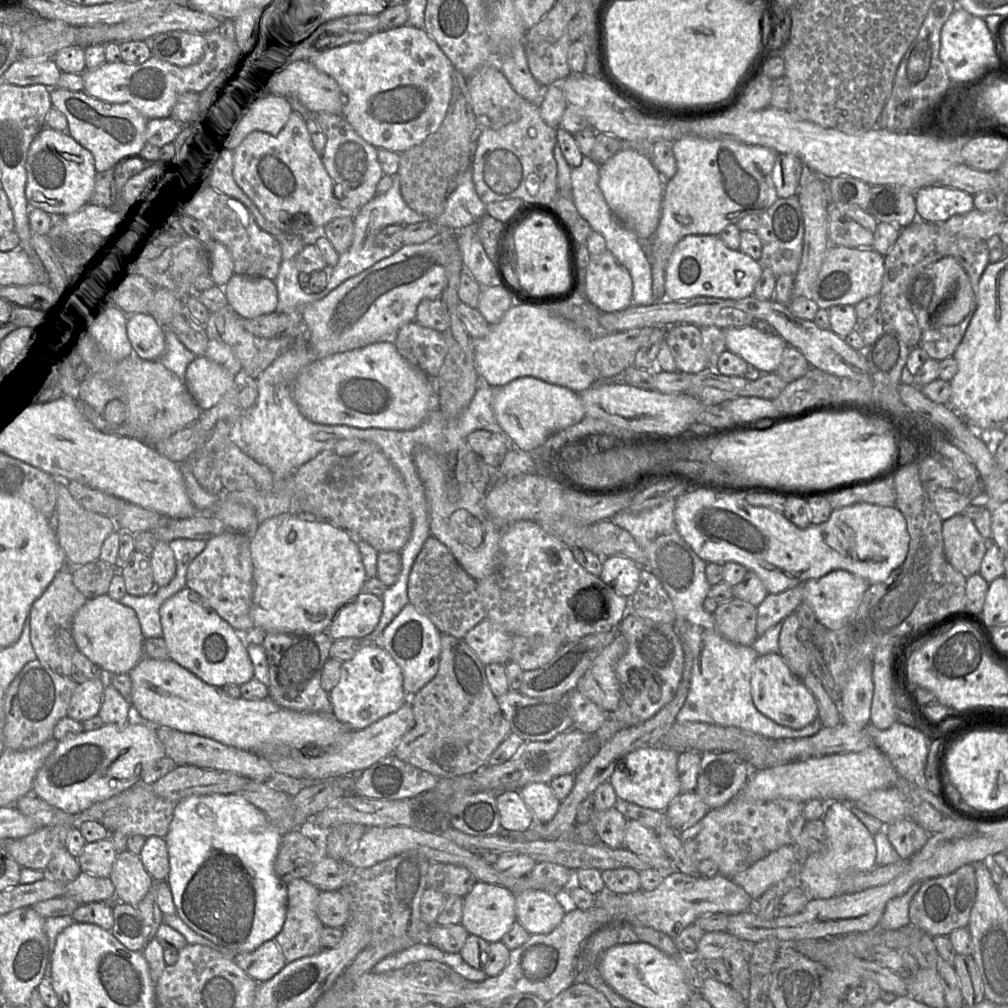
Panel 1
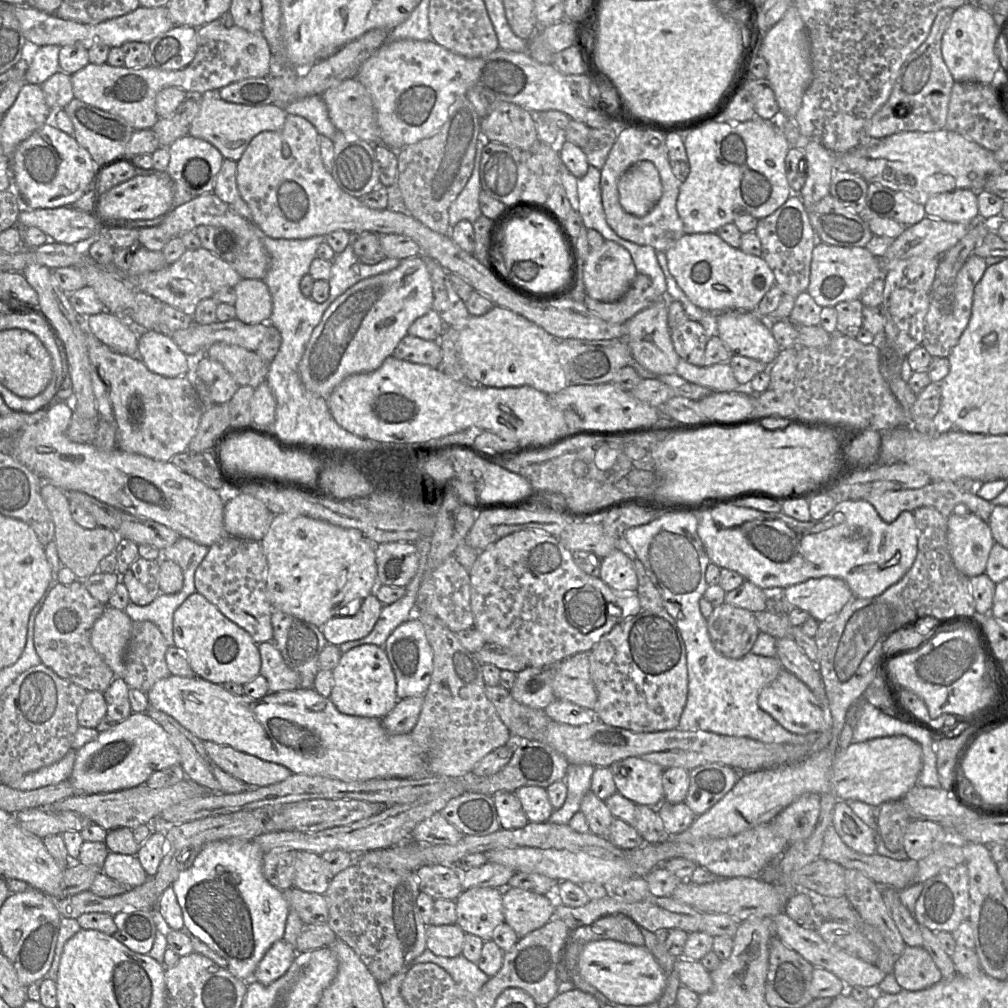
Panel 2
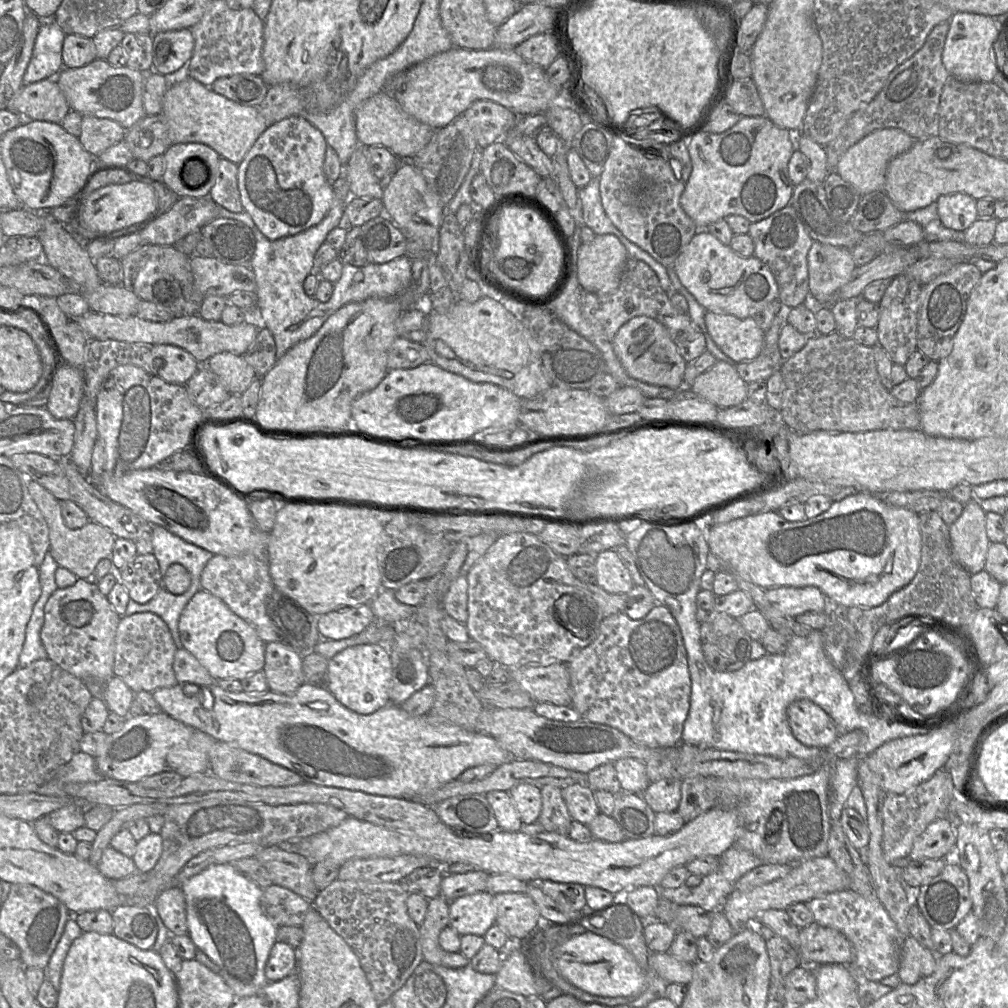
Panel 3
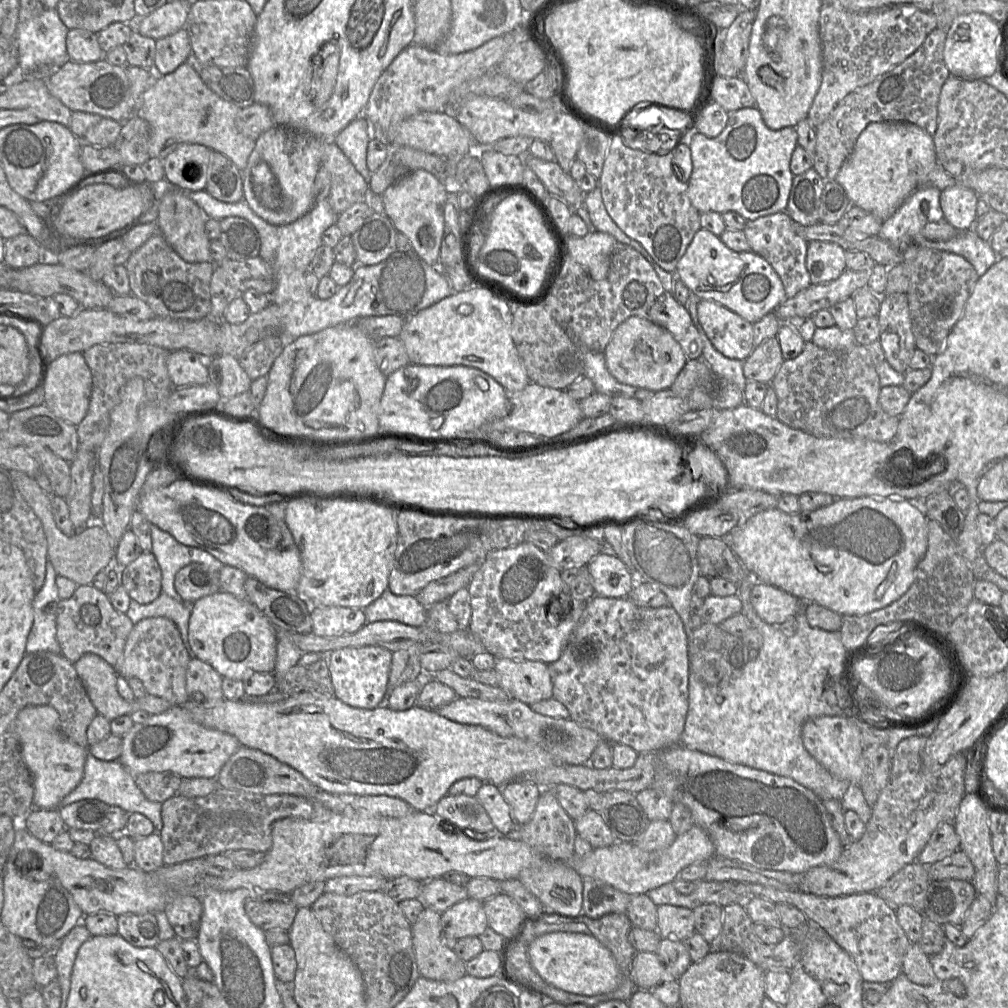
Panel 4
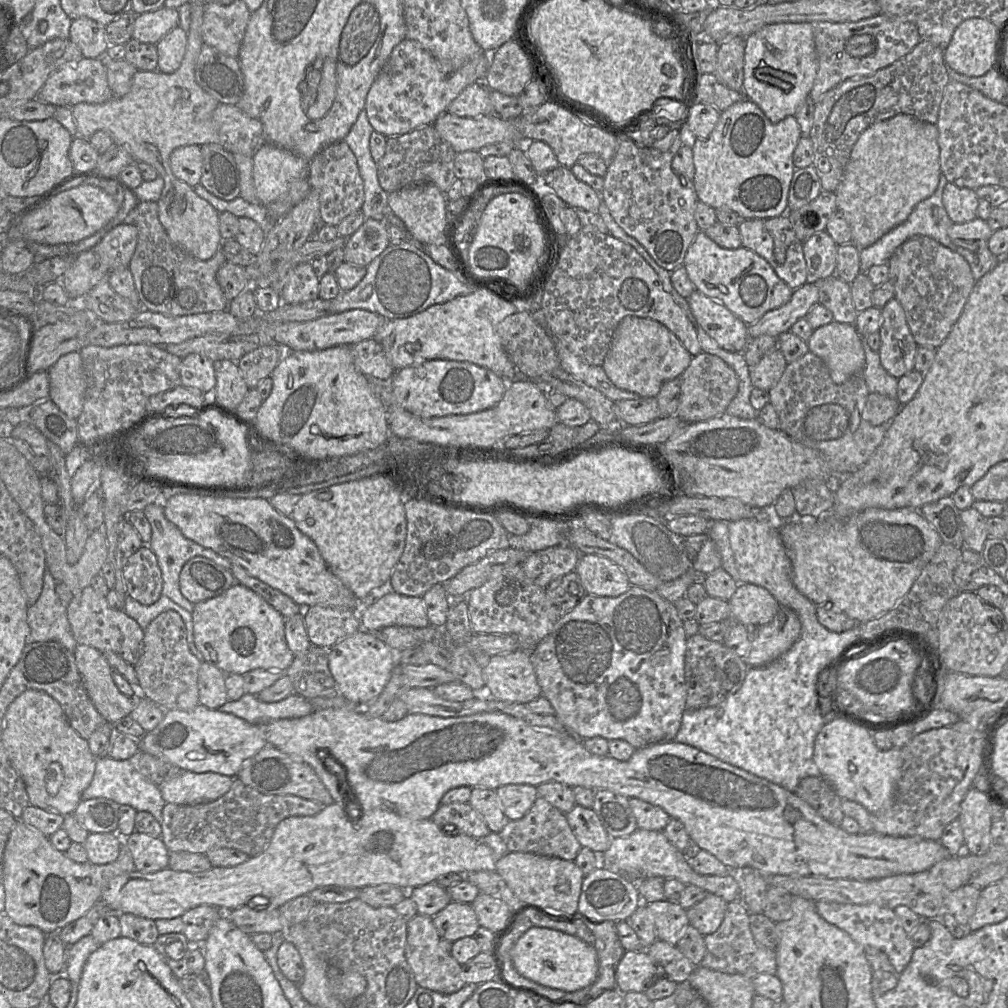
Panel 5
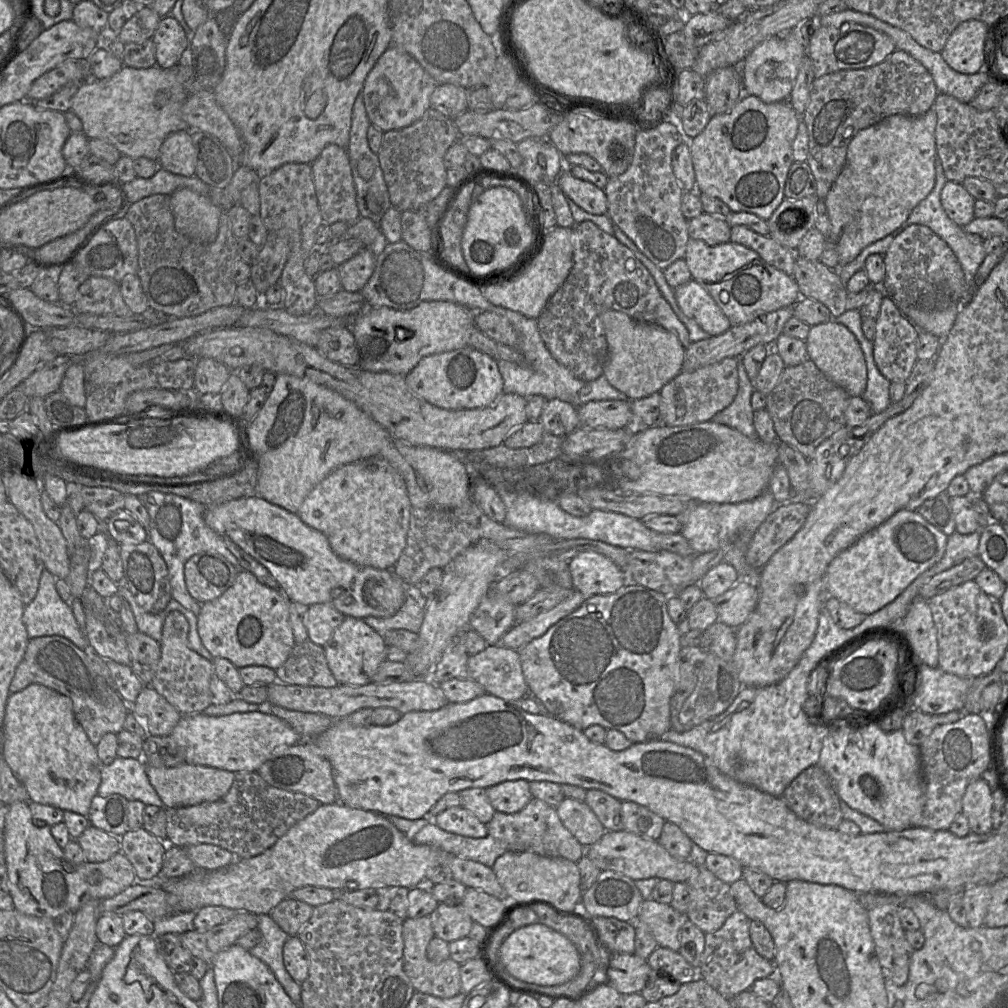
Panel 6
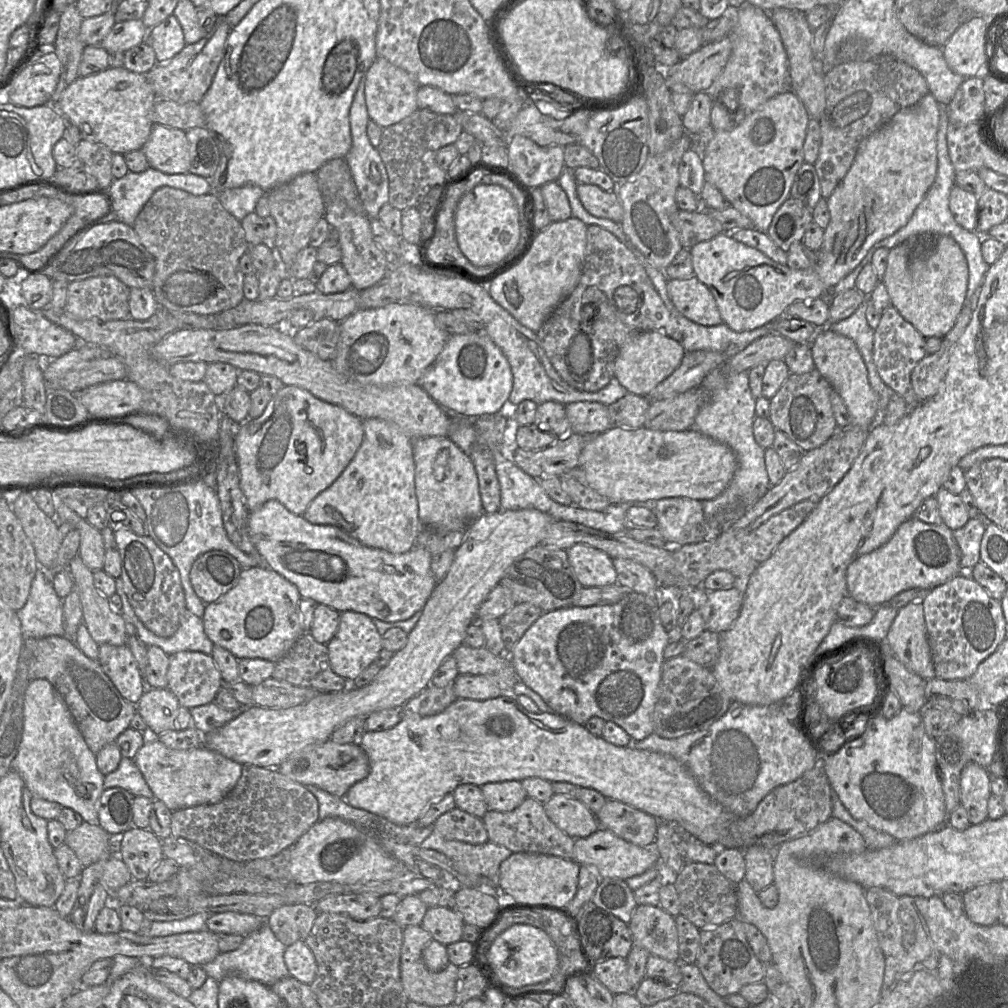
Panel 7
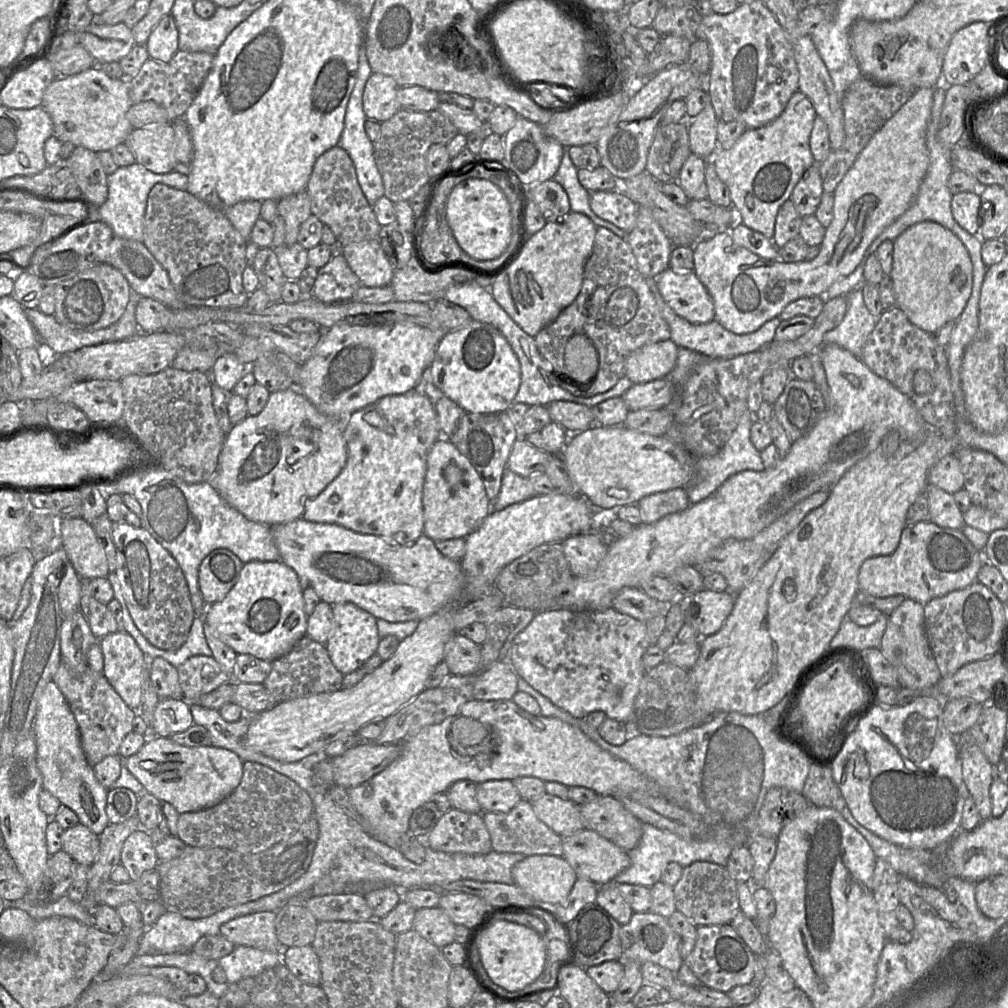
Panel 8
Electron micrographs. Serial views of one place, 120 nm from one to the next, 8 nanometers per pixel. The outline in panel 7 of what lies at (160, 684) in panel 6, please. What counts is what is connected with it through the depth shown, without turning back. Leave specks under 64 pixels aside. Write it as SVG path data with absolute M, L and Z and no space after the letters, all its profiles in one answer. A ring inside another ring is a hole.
M199 651L169 655L167 680L167 689L188 709L213 702L223 681L211 654Z

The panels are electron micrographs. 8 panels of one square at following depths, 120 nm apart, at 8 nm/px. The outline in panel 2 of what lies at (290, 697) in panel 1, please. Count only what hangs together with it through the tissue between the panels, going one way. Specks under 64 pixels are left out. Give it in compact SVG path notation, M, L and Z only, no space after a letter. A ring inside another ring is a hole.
M273 608L271 624L273 627L272 642L280 651L286 664L299 674L300 688L313 688L319 671L319 655L328 643L324 634L317 626Z

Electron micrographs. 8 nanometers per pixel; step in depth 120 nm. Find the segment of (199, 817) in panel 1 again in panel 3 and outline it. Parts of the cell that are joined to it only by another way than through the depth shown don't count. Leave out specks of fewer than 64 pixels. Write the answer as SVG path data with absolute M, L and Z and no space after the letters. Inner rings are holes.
M231 863L210 865L180 884L185 897L187 932L196 948L203 951L220 968L219 975L236 998L258 993L268 982L265 966L277 941L276 926L263 912L263 888L240 874Z

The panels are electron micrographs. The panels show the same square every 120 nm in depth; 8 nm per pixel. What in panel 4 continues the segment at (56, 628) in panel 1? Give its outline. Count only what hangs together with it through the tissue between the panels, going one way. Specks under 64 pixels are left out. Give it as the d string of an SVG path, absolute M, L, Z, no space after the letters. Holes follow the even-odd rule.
M92 584L78 585L73 595L58 603L56 628L61 654L75 663L86 653L103 658L113 668L122 658L127 638L134 626L126 613L117 611L109 596Z

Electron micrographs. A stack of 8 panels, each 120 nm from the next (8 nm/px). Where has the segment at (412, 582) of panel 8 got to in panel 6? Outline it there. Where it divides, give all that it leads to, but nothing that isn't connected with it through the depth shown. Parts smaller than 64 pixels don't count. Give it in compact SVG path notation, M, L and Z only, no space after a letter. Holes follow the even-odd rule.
M259 496L208 505L204 521L262 564L291 602L331 604L343 615L357 619L387 618L400 610L408 596L410 586L393 569L360 566L339 557L322 532L306 525L298 514Z

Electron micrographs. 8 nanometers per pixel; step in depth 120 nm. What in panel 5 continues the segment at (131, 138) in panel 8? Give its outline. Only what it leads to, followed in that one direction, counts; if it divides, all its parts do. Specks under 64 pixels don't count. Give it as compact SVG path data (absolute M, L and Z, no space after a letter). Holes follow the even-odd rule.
M199 145L176 148L170 155L170 168L176 178L191 187L200 184L202 154Z

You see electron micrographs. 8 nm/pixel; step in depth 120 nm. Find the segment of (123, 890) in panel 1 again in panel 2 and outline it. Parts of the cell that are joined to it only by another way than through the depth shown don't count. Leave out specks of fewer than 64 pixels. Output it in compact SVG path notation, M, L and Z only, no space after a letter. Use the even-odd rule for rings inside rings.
M109 852L102 866L102 872L130 888L137 887L148 879L136 855Z

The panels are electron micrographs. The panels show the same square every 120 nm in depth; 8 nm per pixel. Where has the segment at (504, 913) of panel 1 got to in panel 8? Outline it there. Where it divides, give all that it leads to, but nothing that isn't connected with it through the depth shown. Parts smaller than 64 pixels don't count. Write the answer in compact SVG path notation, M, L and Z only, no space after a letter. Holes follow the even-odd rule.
M440 907L417 909L413 930L440 949L455 942L456 924Z

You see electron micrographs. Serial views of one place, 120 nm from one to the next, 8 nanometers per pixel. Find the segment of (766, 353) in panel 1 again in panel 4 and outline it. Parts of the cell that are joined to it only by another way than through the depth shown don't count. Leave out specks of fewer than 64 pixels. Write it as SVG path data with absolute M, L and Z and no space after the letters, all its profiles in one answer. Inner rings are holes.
M701 299L699 321L713 346L730 359L745 361L752 351L753 324L713 300Z

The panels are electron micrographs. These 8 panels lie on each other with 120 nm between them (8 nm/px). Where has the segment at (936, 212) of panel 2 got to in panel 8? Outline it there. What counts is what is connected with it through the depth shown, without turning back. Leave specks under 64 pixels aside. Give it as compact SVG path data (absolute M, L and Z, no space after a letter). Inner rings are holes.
M965 191L952 196L951 210L956 222L971 235L978 235L982 222L978 222L981 200L978 191Z

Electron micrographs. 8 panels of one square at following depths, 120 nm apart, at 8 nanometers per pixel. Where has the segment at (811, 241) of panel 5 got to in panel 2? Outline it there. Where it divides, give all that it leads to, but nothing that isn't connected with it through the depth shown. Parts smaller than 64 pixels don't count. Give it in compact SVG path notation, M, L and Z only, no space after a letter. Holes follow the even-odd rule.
M818 242L812 251L810 282L807 293L823 307L859 299L864 291L882 276L880 260L866 247L839 247Z

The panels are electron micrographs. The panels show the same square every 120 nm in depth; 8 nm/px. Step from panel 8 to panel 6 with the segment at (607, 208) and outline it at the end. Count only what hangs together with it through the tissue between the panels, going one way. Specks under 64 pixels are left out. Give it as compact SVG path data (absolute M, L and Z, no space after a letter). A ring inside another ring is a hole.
M564 163L564 171L556 178L563 194L589 214L607 215L607 198L604 190L591 182L574 177L571 166Z

